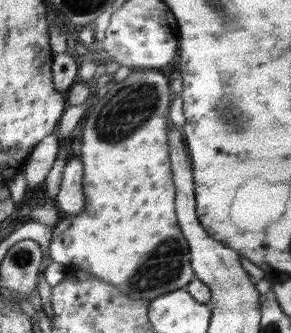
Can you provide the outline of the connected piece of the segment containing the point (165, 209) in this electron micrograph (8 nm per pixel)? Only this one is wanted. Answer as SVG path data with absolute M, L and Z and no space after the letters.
M149 69L135 71L147 73L133 73L119 84L110 84L87 115L80 160L84 162L84 193L89 197L89 205L85 205L79 215L59 220L49 242L49 256L53 262L95 275L131 299L155 299L186 289L196 279L196 274L192 269L191 249L181 235L173 207L175 187L167 149L167 109L171 91L167 77Z

